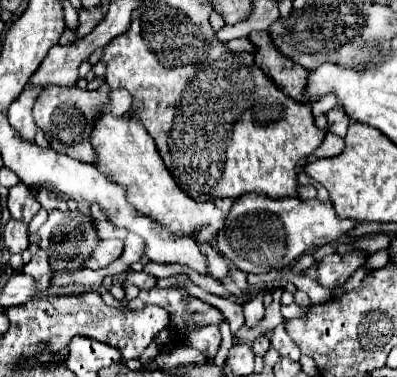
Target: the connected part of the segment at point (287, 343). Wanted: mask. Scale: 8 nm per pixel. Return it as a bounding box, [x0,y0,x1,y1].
[271,320,301,360]

